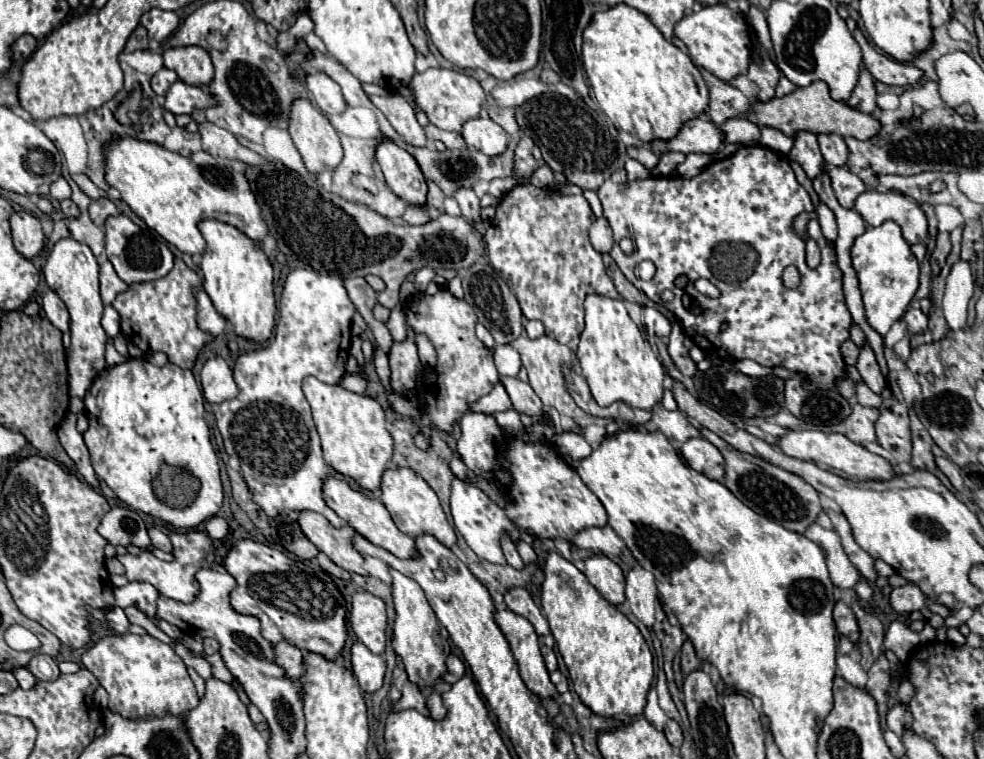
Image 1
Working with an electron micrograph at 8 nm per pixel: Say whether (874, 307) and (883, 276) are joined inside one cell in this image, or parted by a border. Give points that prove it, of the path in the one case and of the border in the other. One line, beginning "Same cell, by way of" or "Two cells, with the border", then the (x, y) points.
Same cell, by way of (875, 290)

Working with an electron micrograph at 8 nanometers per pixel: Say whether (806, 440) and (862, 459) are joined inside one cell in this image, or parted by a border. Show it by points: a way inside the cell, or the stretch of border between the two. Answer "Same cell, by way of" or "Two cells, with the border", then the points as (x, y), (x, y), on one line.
Same cell, by way of (818, 439)

